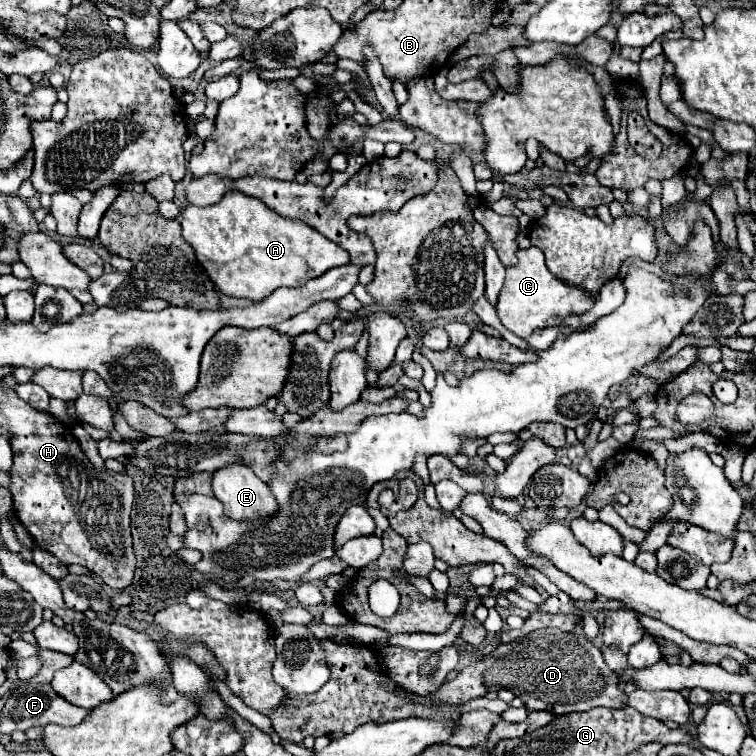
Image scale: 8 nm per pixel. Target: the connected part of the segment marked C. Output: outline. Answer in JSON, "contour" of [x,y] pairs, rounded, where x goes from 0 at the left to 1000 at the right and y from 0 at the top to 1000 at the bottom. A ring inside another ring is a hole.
{"contour":[[[702,325],[697,331],[684,331],[684,341],[687,347],[681,352],[671,354],[671,368],[668,368],[668,378],[657,394],[657,418],[663,423],[663,429],[684,442],[687,447],[700,447],[705,442],[705,437],[710,434],[721,434],[721,431],[739,431],[745,429],[747,421],[753,418],[769,418],[776,410],[782,410],[782,405],[787,402],[787,397],[782,392],[776,392],[771,384],[745,376],[739,373],[721,352],[721,339],[713,328]]]}

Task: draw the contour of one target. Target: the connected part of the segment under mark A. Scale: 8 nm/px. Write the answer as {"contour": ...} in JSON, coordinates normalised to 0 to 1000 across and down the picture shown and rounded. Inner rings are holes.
{"contour":[[[316,251],[300,254],[279,272],[247,270],[239,280],[239,299],[242,315],[258,331],[261,347],[271,354],[284,381],[308,394],[343,399],[364,381],[396,381],[433,357],[462,347],[462,333],[417,302],[369,286],[345,265]]]}

